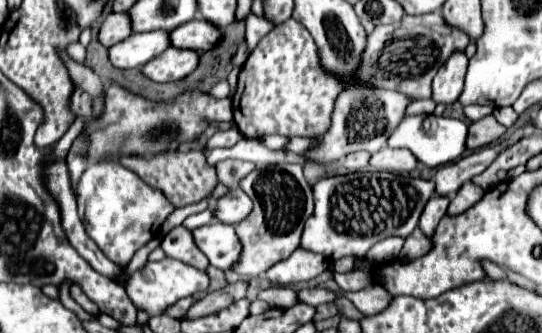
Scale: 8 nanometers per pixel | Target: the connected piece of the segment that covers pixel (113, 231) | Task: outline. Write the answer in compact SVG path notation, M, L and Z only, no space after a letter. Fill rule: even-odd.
M116 160L92 162L86 168L78 182L78 208L84 208L82 218L88 236L98 244L106 258L118 266L126 266L136 250L146 246L158 234L156 224L164 224L164 220L176 210L160 190L148 186Z

